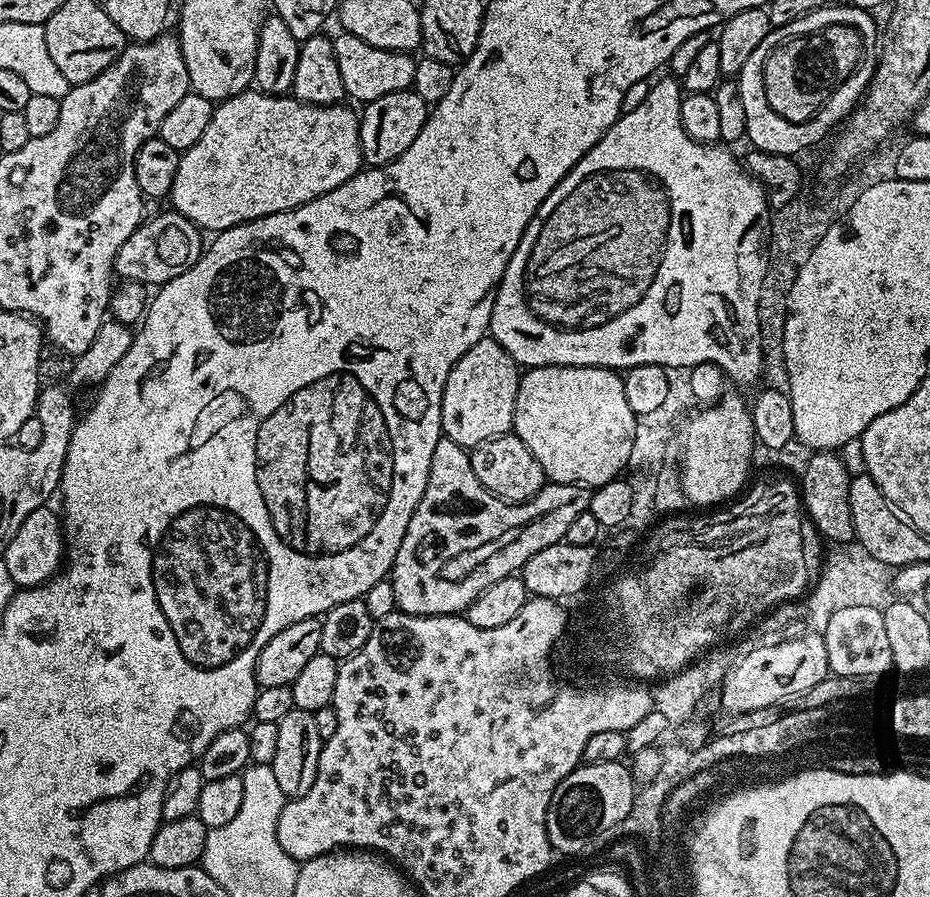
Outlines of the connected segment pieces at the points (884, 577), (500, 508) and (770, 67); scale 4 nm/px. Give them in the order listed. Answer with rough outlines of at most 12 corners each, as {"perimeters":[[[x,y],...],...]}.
{"perimeters":[[[840,546],[811,585],[812,626],[846,606],[880,608],[890,569]],[[441,438],[390,579],[454,616],[561,543],[593,489],[510,504]],[[824,23],[793,34],[764,63],[766,102],[811,120],[851,73]]]}

